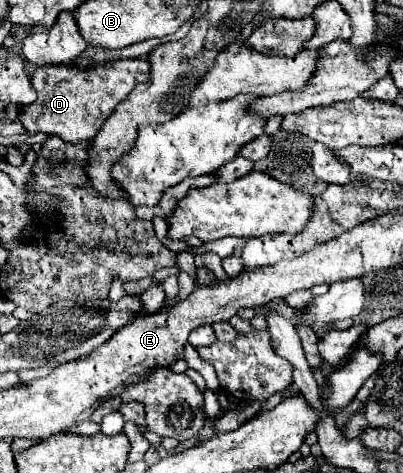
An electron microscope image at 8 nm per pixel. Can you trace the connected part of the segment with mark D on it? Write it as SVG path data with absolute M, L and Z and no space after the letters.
M145 57L97 63L87 69L71 65L37 67L31 77L31 83L37 91L37 99L35 103L21 107L19 123L29 135L57 135L69 143L91 141L103 127L105 119L115 111L117 101L121 101L121 97L127 97L137 83L145 83L147 79L149 63Z

